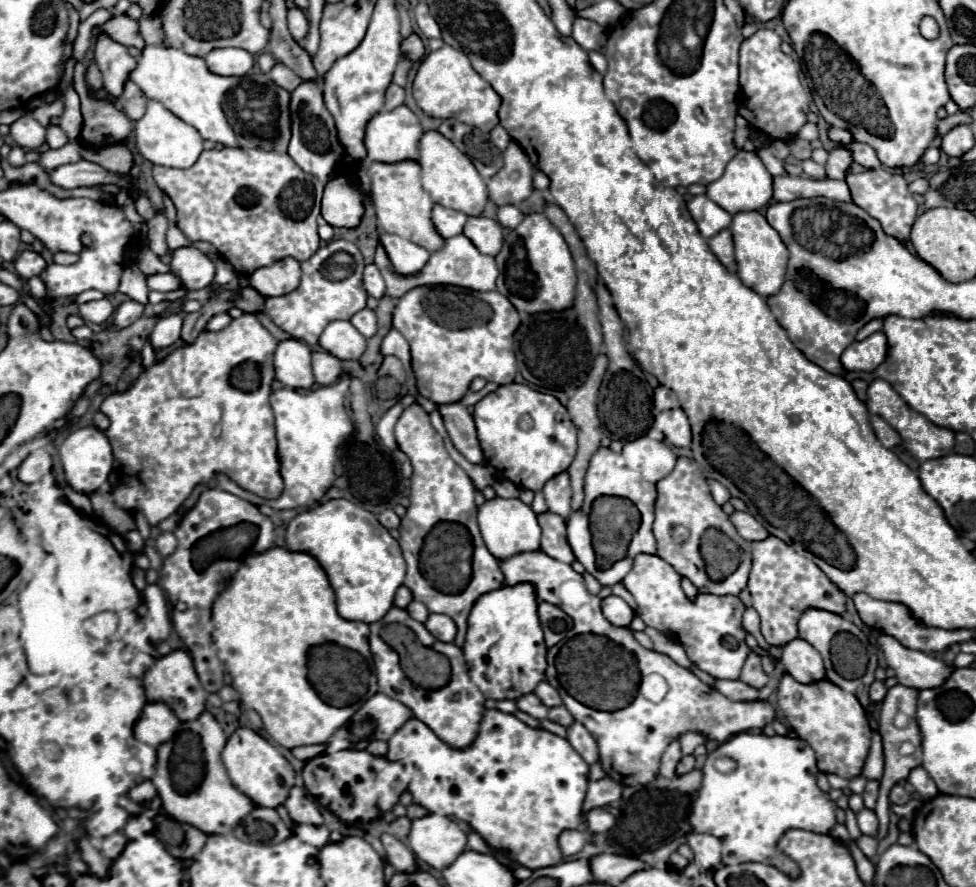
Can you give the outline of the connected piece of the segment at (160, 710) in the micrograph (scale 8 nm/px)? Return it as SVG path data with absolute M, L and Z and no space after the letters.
M148 702L134 726L134 736L150 746L160 746L174 736L180 720L174 710L162 702Z

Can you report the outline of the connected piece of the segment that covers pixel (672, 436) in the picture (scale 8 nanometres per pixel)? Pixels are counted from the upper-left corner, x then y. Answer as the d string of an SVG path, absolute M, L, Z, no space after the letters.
M682 408L658 412L654 418L654 426L664 434L664 438L672 446L690 446L690 442L692 442L690 424L688 424L688 418L682 412Z

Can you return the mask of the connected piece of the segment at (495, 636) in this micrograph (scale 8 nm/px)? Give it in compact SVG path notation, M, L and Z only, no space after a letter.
M530 584L506 586L480 596L468 618L464 658L472 682L492 700L518 700L544 680L546 644L536 614L536 592Z

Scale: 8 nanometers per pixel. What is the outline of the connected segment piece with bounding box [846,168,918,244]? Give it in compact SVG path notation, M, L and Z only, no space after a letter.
M878 168L878 170L864 170L860 174L846 174L846 184L850 188L852 202L862 210L866 210L870 216L874 216L888 236L894 236L896 240L906 244L910 228L918 216L916 214L918 206L912 192L908 190L906 178L902 174L890 174Z

